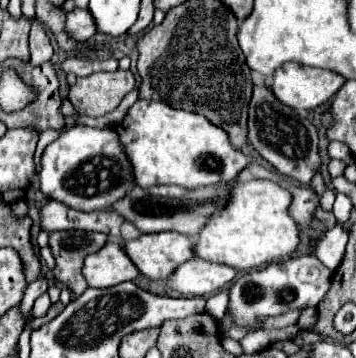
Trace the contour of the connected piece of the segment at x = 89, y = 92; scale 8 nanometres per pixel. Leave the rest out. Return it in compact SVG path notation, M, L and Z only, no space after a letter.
M118 68L114 72L98 72L78 78L78 82L70 88L68 98L80 114L104 116L112 112L134 86L134 74Z

